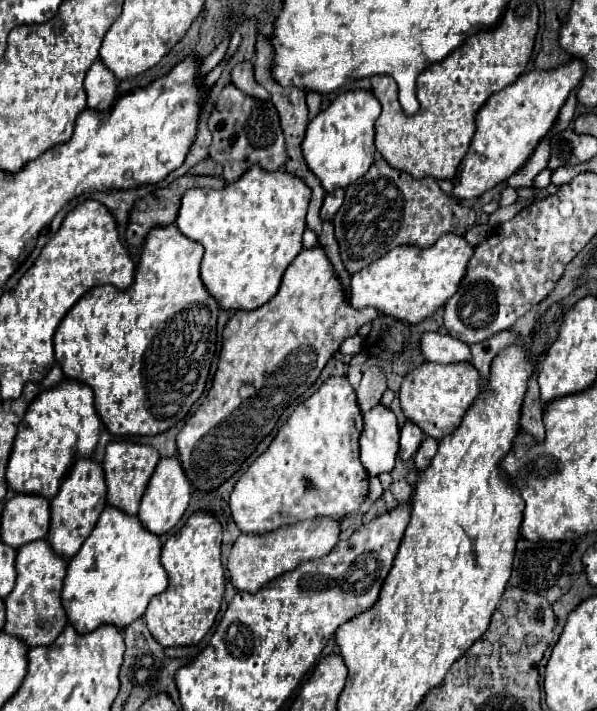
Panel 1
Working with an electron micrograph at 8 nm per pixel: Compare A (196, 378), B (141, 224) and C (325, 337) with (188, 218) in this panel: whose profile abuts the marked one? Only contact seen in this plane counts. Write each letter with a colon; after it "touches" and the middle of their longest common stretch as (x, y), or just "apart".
A: touches (200, 264)
B: touches (192, 188)
C: touches (275, 293)

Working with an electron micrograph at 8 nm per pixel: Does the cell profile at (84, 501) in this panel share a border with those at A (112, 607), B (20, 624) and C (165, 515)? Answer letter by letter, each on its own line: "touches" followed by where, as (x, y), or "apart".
A: touches (88, 536)
B: touches (52, 551)
C: apart

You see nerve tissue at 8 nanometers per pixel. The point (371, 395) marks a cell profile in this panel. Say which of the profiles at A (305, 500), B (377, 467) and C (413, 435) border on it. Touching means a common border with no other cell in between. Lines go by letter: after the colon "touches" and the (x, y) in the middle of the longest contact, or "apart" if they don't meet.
A: touches (357, 402)
B: touches (372, 408)
C: apart

